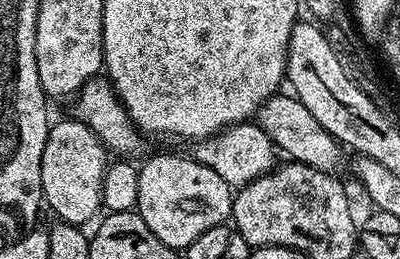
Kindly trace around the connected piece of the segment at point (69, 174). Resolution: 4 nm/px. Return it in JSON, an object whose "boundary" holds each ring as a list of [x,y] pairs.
{"boundary":[[[70,118],[70,120],[61,120],[52,125],[47,134],[47,146],[43,146],[43,162],[41,163],[41,195],[43,197],[44,203],[47,205],[47,208],[50,208],[51,211],[57,215],[56,219],[63,224],[76,224],[78,226],[85,226],[85,223],[96,214],[97,211],[102,211],[103,201],[101,199],[101,189],[105,187],[105,174],[107,171],[107,149],[104,144],[101,143],[101,139],[92,132],[89,127],[81,120],[76,118]]]}

